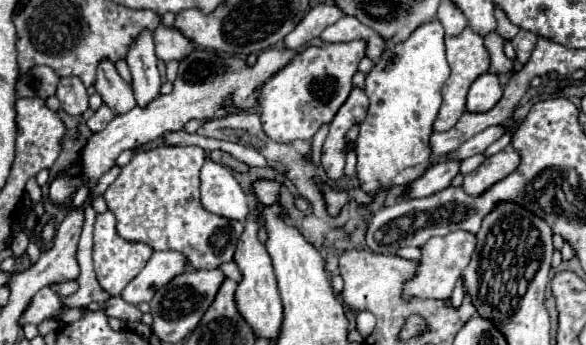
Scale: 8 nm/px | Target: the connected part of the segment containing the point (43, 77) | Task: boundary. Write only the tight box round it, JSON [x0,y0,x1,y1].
[16,66,60,98]

